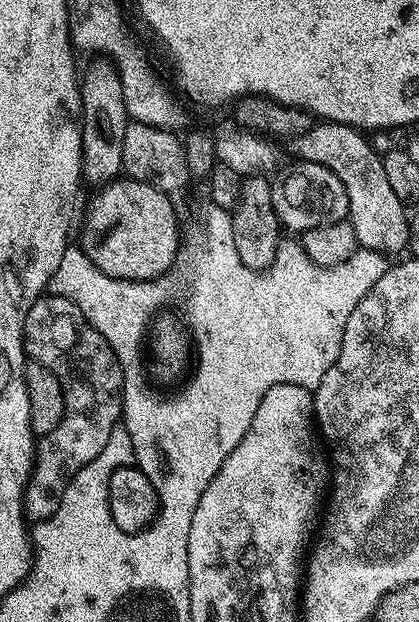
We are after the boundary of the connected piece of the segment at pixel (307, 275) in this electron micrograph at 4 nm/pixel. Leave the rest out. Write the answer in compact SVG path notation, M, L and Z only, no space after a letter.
M207 203L205 207L206 209L202 212L203 218L206 219L202 224L202 253L199 254L198 261L194 264L194 281L191 282L190 293L186 296L186 320L184 319L184 324L192 333L192 356L194 361L192 371L189 373L189 376L191 375L190 381L187 382L186 389L183 392L178 392L175 396L154 397L153 390L150 389L149 384L146 382L146 368L142 365L142 339L145 336L147 339L148 329L156 316L154 311L166 300L165 294L162 293L161 283L152 280L121 280L120 278L112 278L108 274L104 274L104 270L100 270L87 258L86 252L82 247L67 246L64 250L64 258L60 258L60 266L56 266L56 274L52 274L48 289L49 295L63 296L68 298L68 302L80 306L84 318L88 318L90 325L106 339L108 346L112 346L112 350L118 359L118 364L122 367L121 423L125 424L128 434L132 438L134 464L141 472L148 474L148 482L152 482L152 486L158 495L158 515L155 516L153 523L158 528L182 528L182 520L186 520L186 525L189 528L192 526L192 516L196 514L196 506L200 502L202 492L208 490L208 486L216 478L220 466L224 466L228 454L232 454L232 450L236 450L236 446L240 446L240 438L244 438L244 434L248 434L248 426L252 426L252 418L256 418L256 410L260 407L264 394L268 394L268 390L272 390L272 386L277 384L295 384L311 390L318 387L318 383L324 378L324 374L328 374L328 370L336 362L336 358L340 354L340 346L344 338L344 326L348 326L348 318L352 314L352 310L356 310L356 306L368 294L368 290L372 290L372 286L376 286L376 282L380 282L380 278L384 278L388 267L387 257L383 253L359 247L358 251L352 254L352 258L348 258L348 262L340 262L340 266L328 266L325 268L316 262L312 262L312 258L308 258L308 254L303 250L301 243L297 239L289 240L289 238L286 238L279 243L276 250L276 258L271 262L270 266L261 270L255 270L244 264L236 250L234 221L231 213L225 212L220 206L211 203Z

